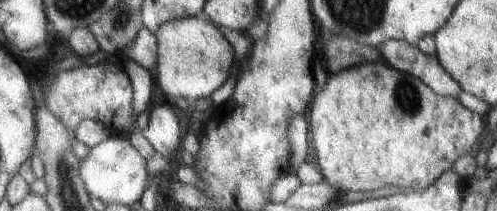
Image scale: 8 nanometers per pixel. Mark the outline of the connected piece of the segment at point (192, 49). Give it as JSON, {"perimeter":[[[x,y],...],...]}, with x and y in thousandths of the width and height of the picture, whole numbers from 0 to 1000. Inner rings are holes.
{"perimeter":[[[400,76],[356,90],[328,114],[314,166],[322,218],[318,379],[342,474],[362,455],[376,474],[421,464],[423,445],[449,408],[461,370],[465,313],[471,308],[473,251],[465,209],[457,199],[427,100]]]}

